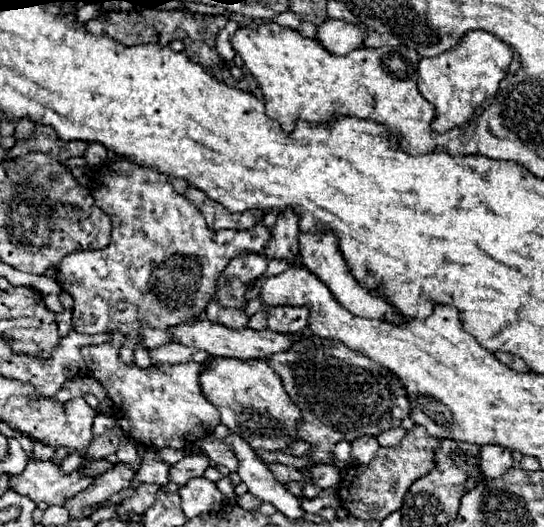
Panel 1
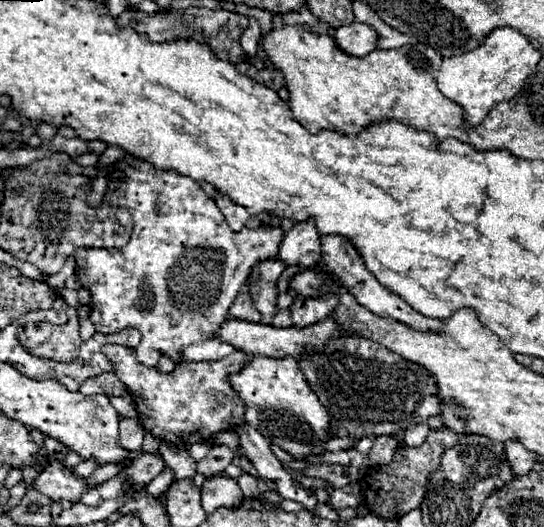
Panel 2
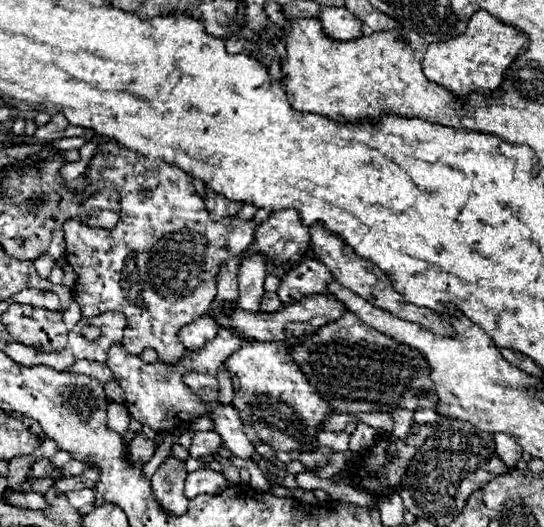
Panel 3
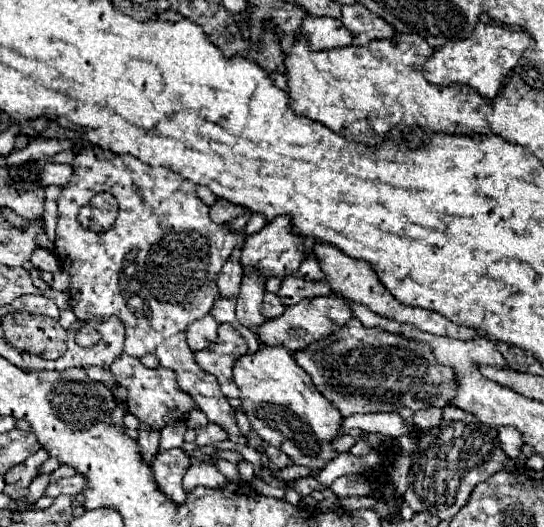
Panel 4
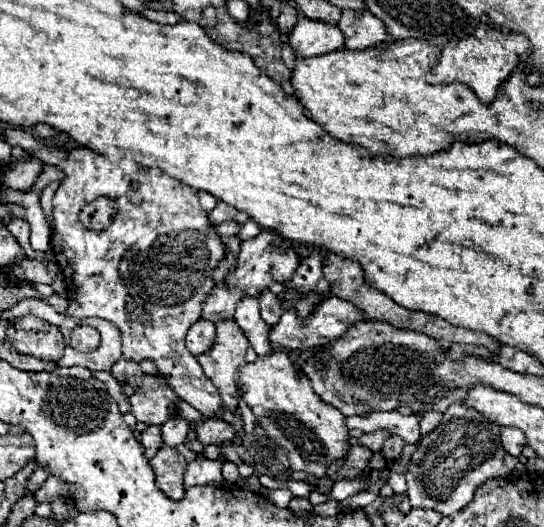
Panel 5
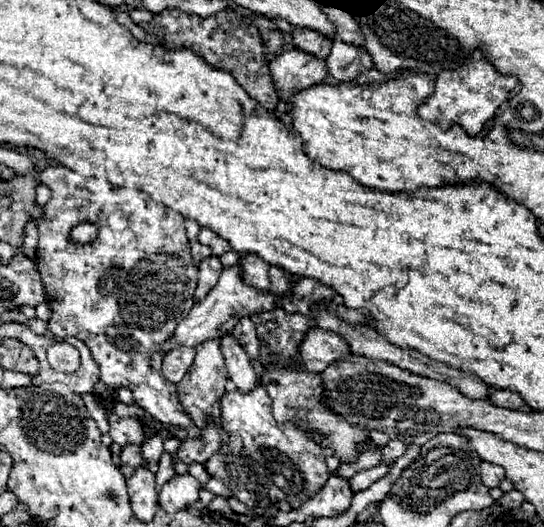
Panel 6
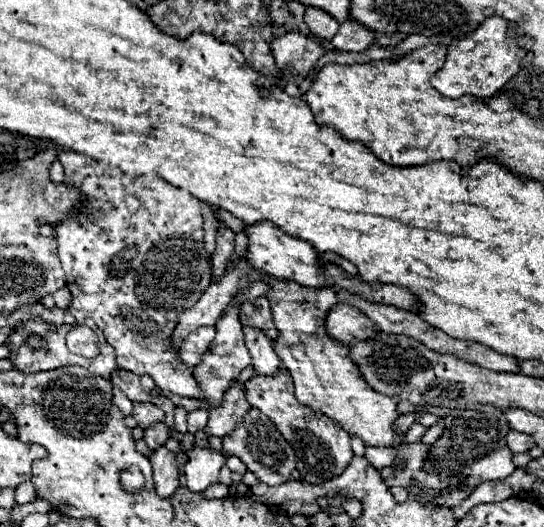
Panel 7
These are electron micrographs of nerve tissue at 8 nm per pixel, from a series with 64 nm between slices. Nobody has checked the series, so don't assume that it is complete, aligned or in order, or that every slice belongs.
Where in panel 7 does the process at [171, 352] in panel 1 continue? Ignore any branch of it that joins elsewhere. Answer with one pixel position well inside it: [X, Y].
[197, 344]

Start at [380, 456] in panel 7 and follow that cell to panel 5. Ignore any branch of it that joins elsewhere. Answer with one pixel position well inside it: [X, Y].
[392, 449]

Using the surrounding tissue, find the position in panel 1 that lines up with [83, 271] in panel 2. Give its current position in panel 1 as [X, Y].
[61, 276]

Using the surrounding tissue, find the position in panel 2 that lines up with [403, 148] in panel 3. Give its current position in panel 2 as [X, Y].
[414, 165]

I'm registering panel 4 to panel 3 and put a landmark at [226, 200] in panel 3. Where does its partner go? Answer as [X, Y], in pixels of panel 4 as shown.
[230, 200]

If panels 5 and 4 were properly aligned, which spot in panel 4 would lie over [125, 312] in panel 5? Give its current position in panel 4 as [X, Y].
[125, 312]

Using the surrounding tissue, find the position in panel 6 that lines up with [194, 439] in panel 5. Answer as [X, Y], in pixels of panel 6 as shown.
[170, 461]

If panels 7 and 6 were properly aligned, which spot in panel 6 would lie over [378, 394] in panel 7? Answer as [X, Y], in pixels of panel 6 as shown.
[356, 422]

